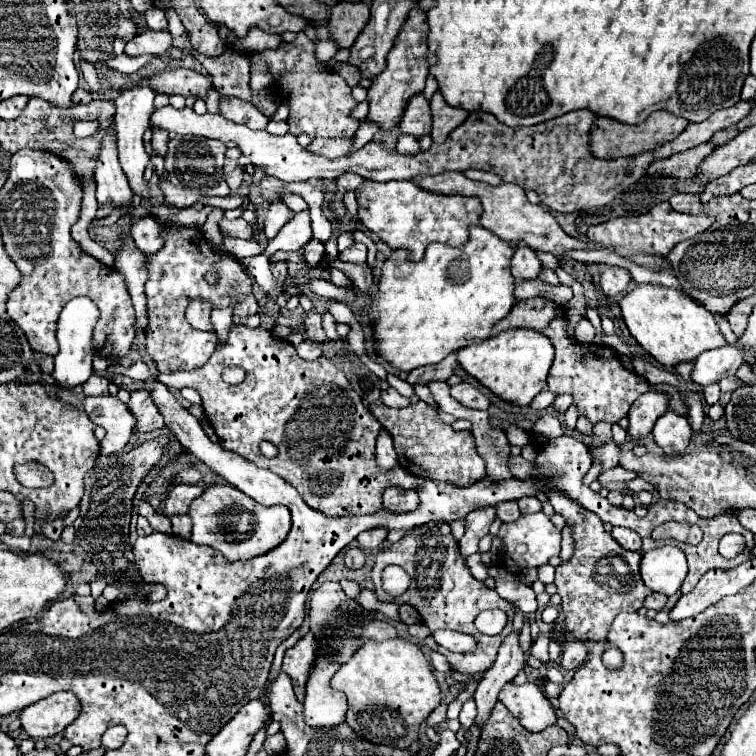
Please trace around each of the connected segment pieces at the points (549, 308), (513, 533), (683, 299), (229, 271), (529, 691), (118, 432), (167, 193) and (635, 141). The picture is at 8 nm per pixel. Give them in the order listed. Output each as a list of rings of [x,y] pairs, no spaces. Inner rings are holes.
[[[534,297],[534,299],[516,301],[512,311],[500,323],[496,323],[496,327],[492,327],[490,335],[498,335],[500,331],[506,329],[542,331],[548,325],[548,319],[552,319],[552,315],[560,315],[560,305],[556,305],[550,299]]]
[[[540,511],[532,515],[520,515],[512,523],[502,523],[498,537],[504,543],[504,557],[512,559],[518,569],[530,569],[530,567],[540,567],[548,563],[550,557],[560,553],[560,533],[552,525],[552,521]]]
[[[638,285],[620,299],[620,309],[632,337],[664,367],[676,367],[678,363],[694,361],[700,353],[726,345],[714,315],[678,289]]]
[[[168,225],[164,233],[164,247],[148,255],[148,283],[146,283],[146,299],[148,299],[148,329],[146,329],[146,351],[156,363],[160,373],[174,373],[182,369],[196,369],[208,361],[208,355],[216,349],[216,333],[198,331],[186,321],[184,311],[188,301],[202,297],[214,303],[214,307],[228,307],[236,299],[240,299],[234,315],[248,317],[258,313],[258,301],[252,295],[252,283],[246,269],[230,255],[220,255],[210,249],[208,241],[196,227],[180,227]],[[216,271],[220,275],[218,285],[208,285],[204,275]],[[236,283],[246,283],[248,291],[234,291]]]
[[[506,683],[506,687],[500,691],[500,701],[530,733],[540,733],[556,725],[556,711],[552,703],[534,683]]]
[[[112,395],[84,397],[82,407],[96,425],[106,429],[106,437],[100,441],[100,451],[104,455],[112,455],[124,449],[136,425],[136,419],[128,407]]]
[[[174,137],[168,143],[168,155],[164,157],[166,181],[160,181],[160,189],[164,195],[164,203],[176,209],[188,209],[198,203],[202,197],[228,197],[230,187],[224,181],[222,165],[224,165],[226,145],[206,137]]]
[[[656,111],[656,115],[650,115],[640,125],[624,125],[624,123],[616,123],[614,119],[608,119],[608,117],[596,117],[596,121],[590,129],[590,151],[598,159],[634,157],[634,155],[640,155],[642,151],[654,151],[660,143],[674,141],[676,135],[680,135],[684,131],[684,127],[686,127],[684,119],[676,119],[668,111]]]

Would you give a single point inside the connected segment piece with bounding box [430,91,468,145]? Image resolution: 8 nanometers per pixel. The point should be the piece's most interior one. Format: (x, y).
(446, 119)

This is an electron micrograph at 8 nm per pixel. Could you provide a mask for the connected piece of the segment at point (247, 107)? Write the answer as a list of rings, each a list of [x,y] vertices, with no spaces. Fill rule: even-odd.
[[[224,97],[222,103],[220,103],[220,115],[224,115],[226,119],[234,121],[234,123],[240,123],[240,125],[246,125],[248,129],[266,129],[268,125],[268,119],[248,101],[240,101],[240,99],[234,99],[234,97]]]

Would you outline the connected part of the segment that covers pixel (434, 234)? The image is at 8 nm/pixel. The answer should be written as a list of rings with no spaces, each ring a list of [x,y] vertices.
[[[364,181],[356,191],[358,217],[364,227],[380,237],[392,249],[410,251],[410,259],[420,261],[426,247],[434,241],[446,245],[464,245],[468,241],[468,229],[478,225],[482,207],[478,199],[436,195],[416,187],[412,181]]]

